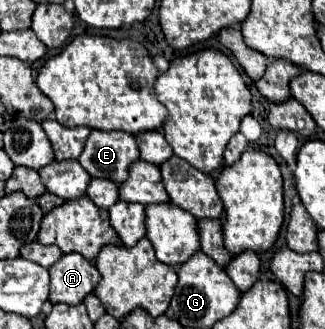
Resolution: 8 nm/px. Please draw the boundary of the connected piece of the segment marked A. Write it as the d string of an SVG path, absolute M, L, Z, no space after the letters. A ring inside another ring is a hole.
M78 253L62 255L50 269L50 303L82 303L100 281L96 267Z

